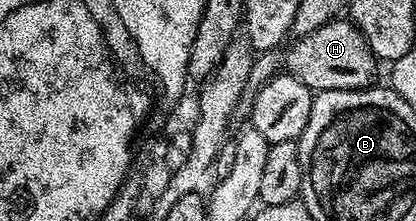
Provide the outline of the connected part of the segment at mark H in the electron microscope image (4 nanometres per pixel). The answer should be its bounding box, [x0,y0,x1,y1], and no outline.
[283,18,379,93]

